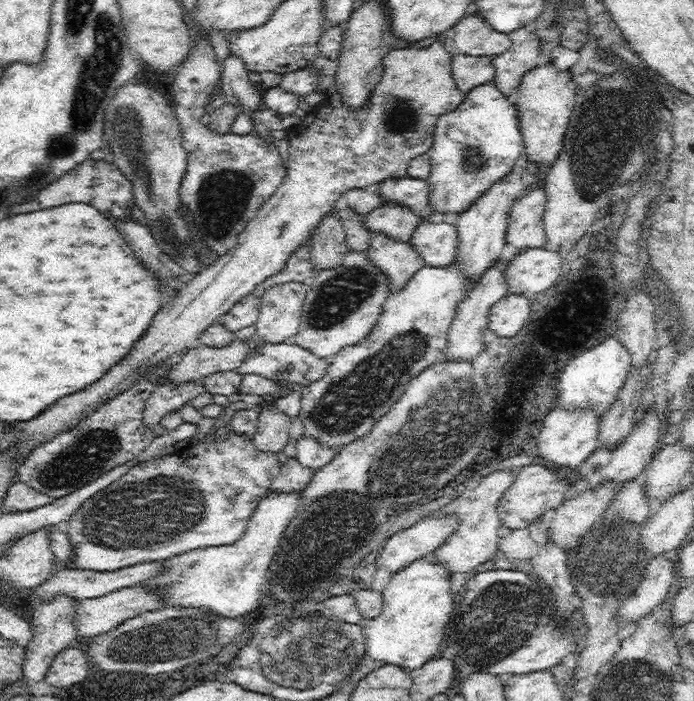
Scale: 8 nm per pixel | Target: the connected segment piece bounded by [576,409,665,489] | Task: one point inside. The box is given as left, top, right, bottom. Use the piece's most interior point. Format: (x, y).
(617, 464)

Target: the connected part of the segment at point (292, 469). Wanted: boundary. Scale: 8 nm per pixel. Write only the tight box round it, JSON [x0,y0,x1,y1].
[269,457,314,493]

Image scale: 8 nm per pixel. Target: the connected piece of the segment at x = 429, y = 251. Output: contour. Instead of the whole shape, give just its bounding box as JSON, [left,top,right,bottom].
[410,218,459,266]

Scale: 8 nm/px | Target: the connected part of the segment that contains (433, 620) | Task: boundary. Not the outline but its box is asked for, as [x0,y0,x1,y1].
[363,556,457,670]

